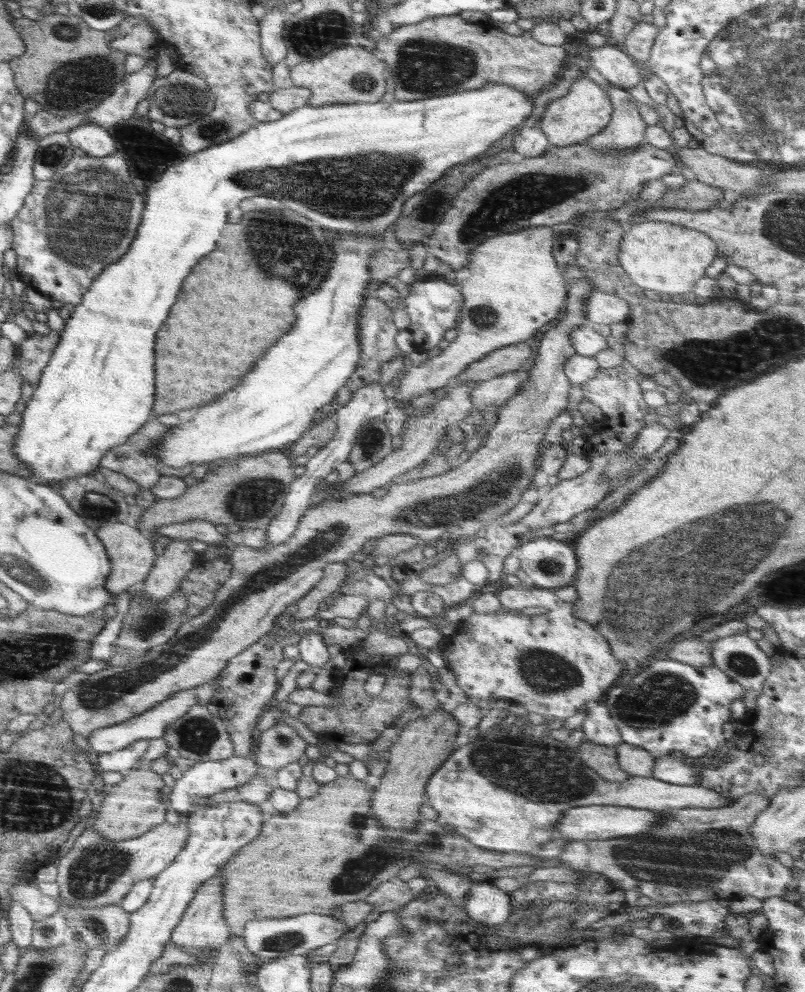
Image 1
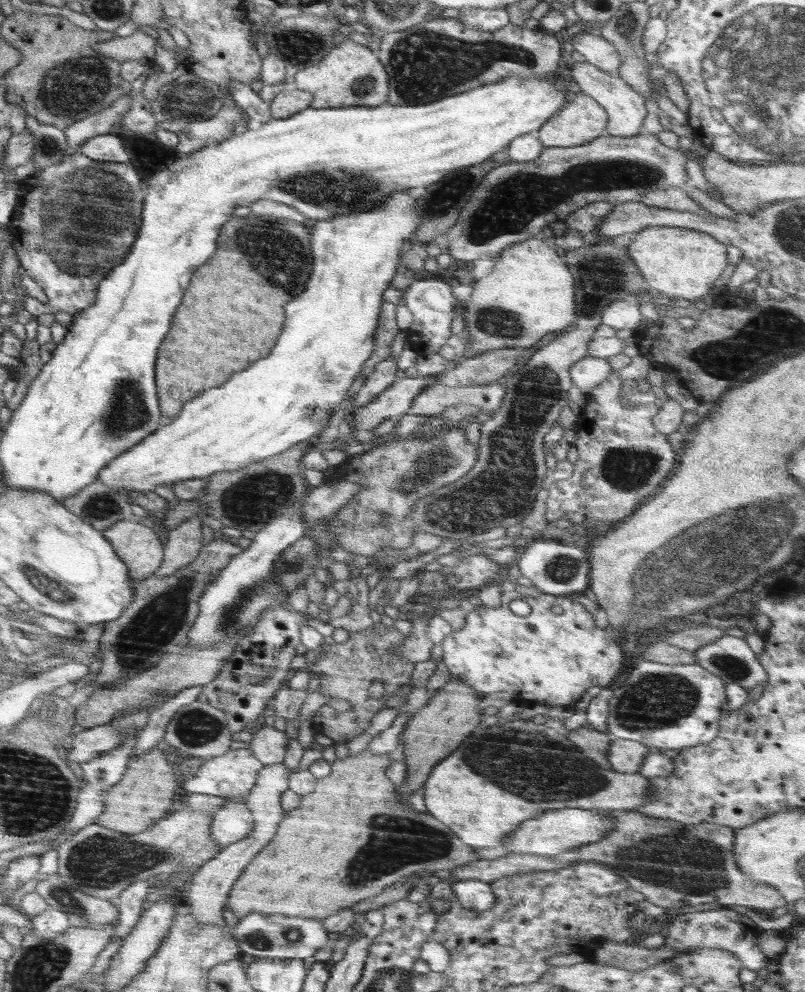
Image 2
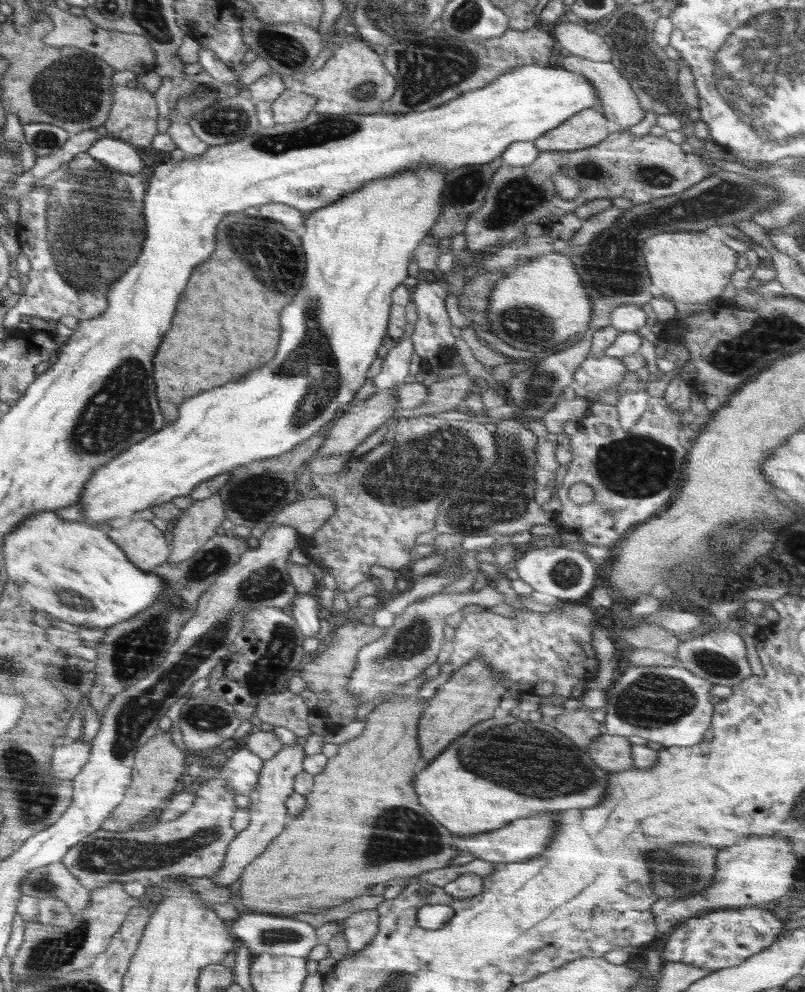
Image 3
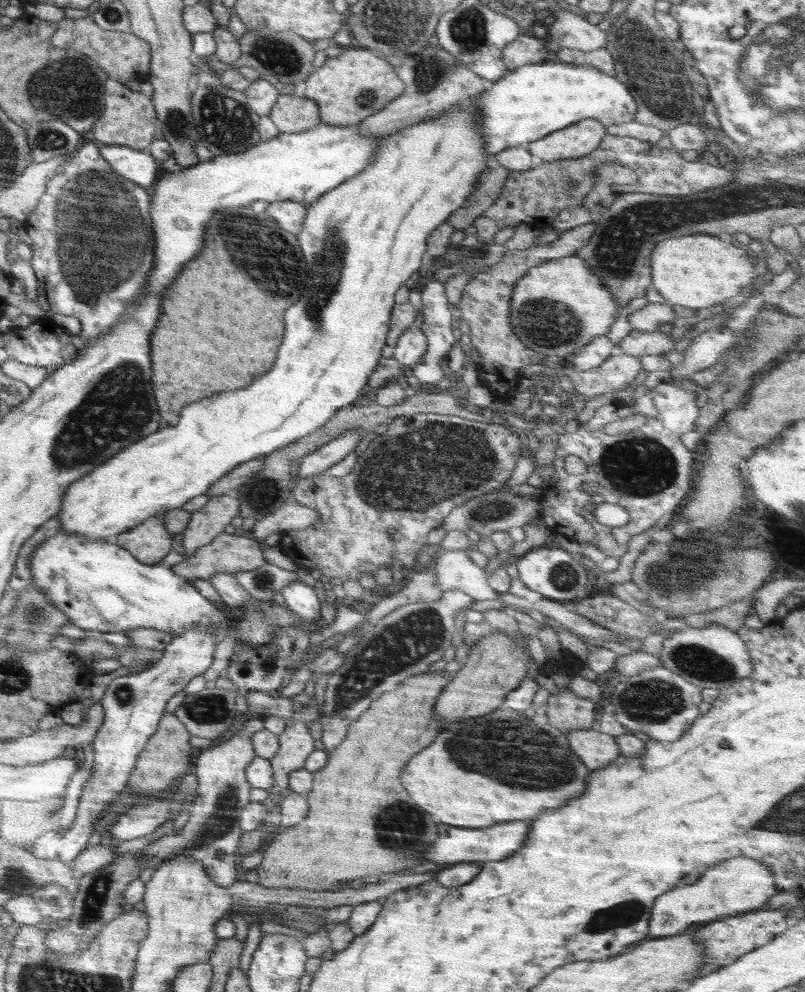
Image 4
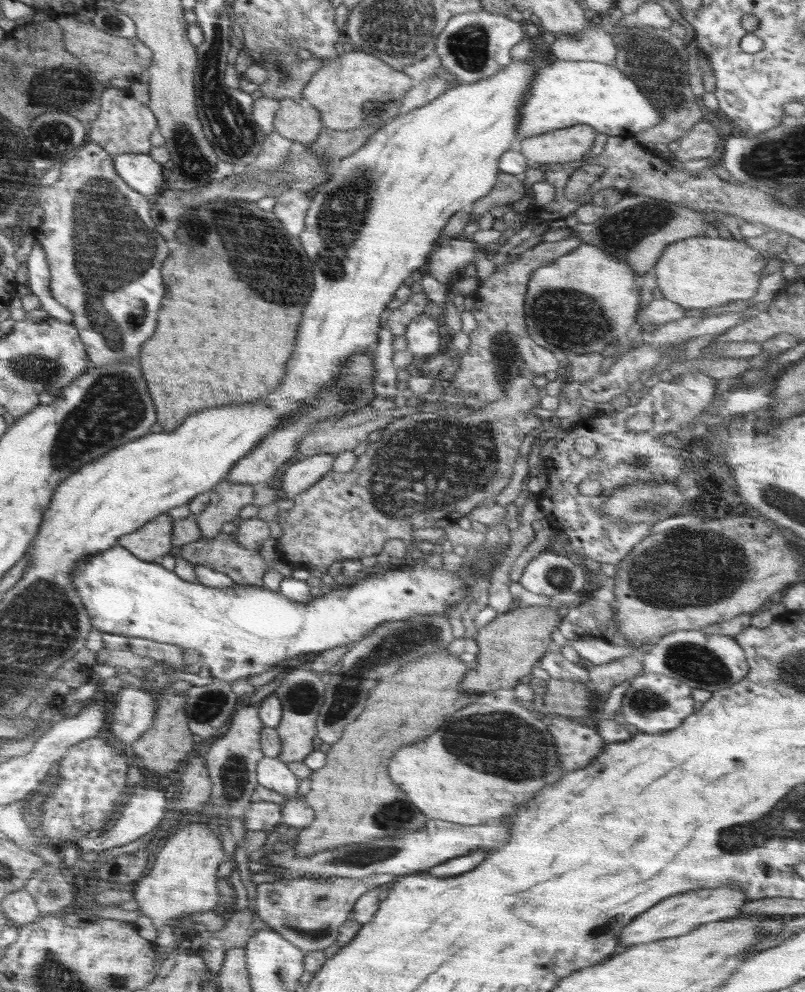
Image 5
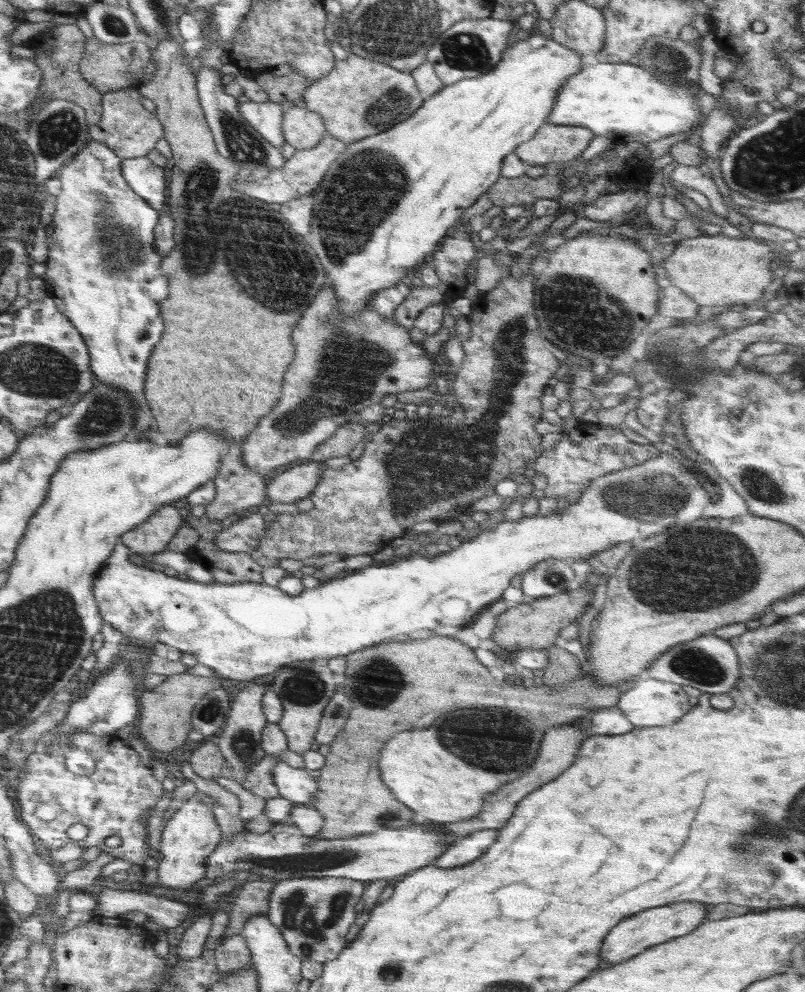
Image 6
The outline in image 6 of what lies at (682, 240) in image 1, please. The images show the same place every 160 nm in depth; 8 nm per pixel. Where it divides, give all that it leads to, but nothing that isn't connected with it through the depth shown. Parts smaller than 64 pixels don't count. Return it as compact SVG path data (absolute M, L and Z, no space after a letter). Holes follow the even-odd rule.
M720 232L717 235L702 234L699 237L686 239L679 242L671 256L666 258L662 265L670 276L671 284L686 293L698 306L732 306L740 308L755 304L764 289L773 280L774 266L780 258L774 254L769 242L747 235L743 238L728 237Z

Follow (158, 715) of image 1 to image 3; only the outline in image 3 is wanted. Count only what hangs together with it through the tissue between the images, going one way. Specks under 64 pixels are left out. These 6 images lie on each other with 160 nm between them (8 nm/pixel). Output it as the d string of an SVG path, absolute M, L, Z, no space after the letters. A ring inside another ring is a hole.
M81 738L70 745L60 745L55 750L54 761L51 762L51 770L60 779L73 780L82 770L84 764L88 762L90 751L91 743L84 743Z

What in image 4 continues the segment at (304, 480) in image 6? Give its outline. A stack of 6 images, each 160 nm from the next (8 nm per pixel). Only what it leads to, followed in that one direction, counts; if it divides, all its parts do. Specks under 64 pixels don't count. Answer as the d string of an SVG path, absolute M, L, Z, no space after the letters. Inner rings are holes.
M348 431L338 439L326 442L320 449L302 459L299 478L325 473L330 467L354 453L360 439L362 439L360 431Z

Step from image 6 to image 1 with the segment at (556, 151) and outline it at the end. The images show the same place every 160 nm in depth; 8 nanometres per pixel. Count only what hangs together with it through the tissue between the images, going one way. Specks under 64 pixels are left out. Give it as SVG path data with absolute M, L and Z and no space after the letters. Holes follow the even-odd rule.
M583 74L572 83L564 97L555 99L547 105L540 118L540 129L547 136L547 142L556 147L584 143L610 122L612 111L613 106L607 91Z

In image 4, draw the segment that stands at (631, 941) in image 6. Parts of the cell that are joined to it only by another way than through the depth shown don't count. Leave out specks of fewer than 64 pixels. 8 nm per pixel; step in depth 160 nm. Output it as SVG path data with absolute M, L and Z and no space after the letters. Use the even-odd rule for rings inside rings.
M747 856L729 858L712 866L694 884L674 888L668 894L656 898L651 910L648 938L680 935L700 924L758 910L766 904L768 898L778 893L774 872L770 871L763 862Z

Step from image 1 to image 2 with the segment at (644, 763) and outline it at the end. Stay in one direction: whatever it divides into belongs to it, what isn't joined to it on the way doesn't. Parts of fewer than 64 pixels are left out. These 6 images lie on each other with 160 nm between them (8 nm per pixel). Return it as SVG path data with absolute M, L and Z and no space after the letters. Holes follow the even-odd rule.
M615 737L609 744L607 759L615 771L636 773L648 753L650 752L644 743Z

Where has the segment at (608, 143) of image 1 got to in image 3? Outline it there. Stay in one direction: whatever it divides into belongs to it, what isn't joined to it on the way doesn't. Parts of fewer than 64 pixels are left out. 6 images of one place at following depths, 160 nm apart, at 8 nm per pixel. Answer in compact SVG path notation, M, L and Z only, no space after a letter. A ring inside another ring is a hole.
M571 55L564 57L562 66L570 72L574 71L581 74L597 88L600 100L603 102L601 104L602 114L610 122L618 123L622 130L627 130L629 126L638 124L645 117L628 79L622 77L620 71L611 62L594 62L580 56Z

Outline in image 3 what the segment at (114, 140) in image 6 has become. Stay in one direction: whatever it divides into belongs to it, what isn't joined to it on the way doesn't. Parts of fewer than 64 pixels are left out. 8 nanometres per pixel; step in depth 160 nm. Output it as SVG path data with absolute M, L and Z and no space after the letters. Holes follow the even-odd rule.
M130 70L115 71L112 80L114 81L114 92L112 92L114 102L101 130L103 135L123 139L124 142L131 142L134 146L148 146L159 133L156 127L156 118L158 118L156 101L152 92L128 86L127 82L134 78L137 76Z

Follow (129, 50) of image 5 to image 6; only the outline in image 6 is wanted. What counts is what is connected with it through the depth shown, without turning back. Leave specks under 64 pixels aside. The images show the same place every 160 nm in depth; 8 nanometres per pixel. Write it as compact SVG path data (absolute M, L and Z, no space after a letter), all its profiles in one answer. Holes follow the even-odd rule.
M87 38L87 45L82 57L82 75L92 86L103 93L108 93L126 87L139 86L146 81L144 68L151 62L151 50L142 41L124 45L110 45L98 40Z

